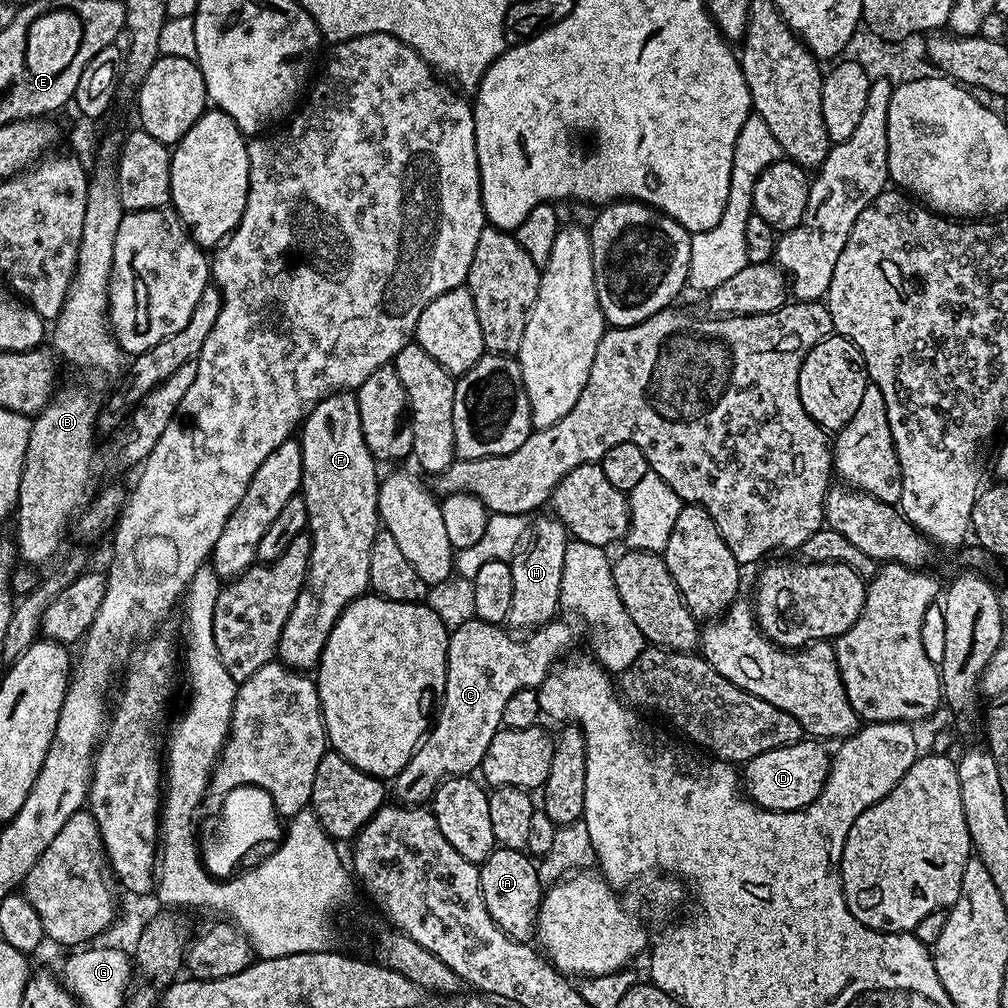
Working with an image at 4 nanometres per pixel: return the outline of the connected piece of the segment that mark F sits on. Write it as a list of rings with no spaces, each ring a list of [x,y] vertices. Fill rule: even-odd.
[[[351,391],[336,392],[333,396],[326,397],[325,400],[319,400],[310,410],[310,414],[305,416],[304,423],[298,432],[298,443],[302,450],[302,482],[300,483],[300,492],[306,502],[306,514],[308,515],[307,531],[312,537],[312,557],[308,567],[308,577],[304,579],[302,590],[298,594],[298,602],[294,602],[294,610],[290,610],[290,618],[286,618],[286,626],[282,626],[282,638],[280,639],[280,650],[278,653],[279,663],[288,668],[297,670],[312,670],[320,663],[320,655],[326,646],[326,638],[330,638],[330,630],[334,630],[334,622],[354,602],[359,596],[365,595],[370,588],[370,546],[374,546],[374,538],[378,529],[381,527],[380,507],[376,504],[376,499],[380,493],[381,473],[376,473],[378,461],[375,456],[370,454],[366,442],[362,438],[362,418],[358,418],[358,402]]]

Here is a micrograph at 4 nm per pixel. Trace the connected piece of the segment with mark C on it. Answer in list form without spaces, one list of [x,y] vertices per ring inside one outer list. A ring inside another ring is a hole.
[[[475,618],[450,632],[444,699],[420,747],[394,778],[395,799],[401,805],[423,805],[449,776],[468,776],[479,769],[486,746],[502,727],[502,710],[510,694],[523,688],[539,689],[558,661],[569,655],[572,632],[556,623],[529,631],[525,640],[511,640],[501,625]]]

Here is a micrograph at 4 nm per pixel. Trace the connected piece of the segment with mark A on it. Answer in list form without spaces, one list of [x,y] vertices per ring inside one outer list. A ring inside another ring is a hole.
[[[499,846],[486,858],[483,864],[479,865],[480,885],[482,886],[482,900],[490,917],[497,923],[497,926],[512,937],[515,941],[527,941],[536,931],[536,919],[540,913],[540,902],[544,899],[545,889],[540,888],[542,877],[537,861],[527,851],[519,852]]]

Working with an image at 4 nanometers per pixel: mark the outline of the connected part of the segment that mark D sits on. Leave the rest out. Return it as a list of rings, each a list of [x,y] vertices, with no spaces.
[[[805,738],[778,750],[766,750],[766,754],[747,761],[742,768],[742,780],[752,803],[768,812],[793,812],[813,804],[822,794],[832,769],[832,756],[820,744],[823,743]]]

